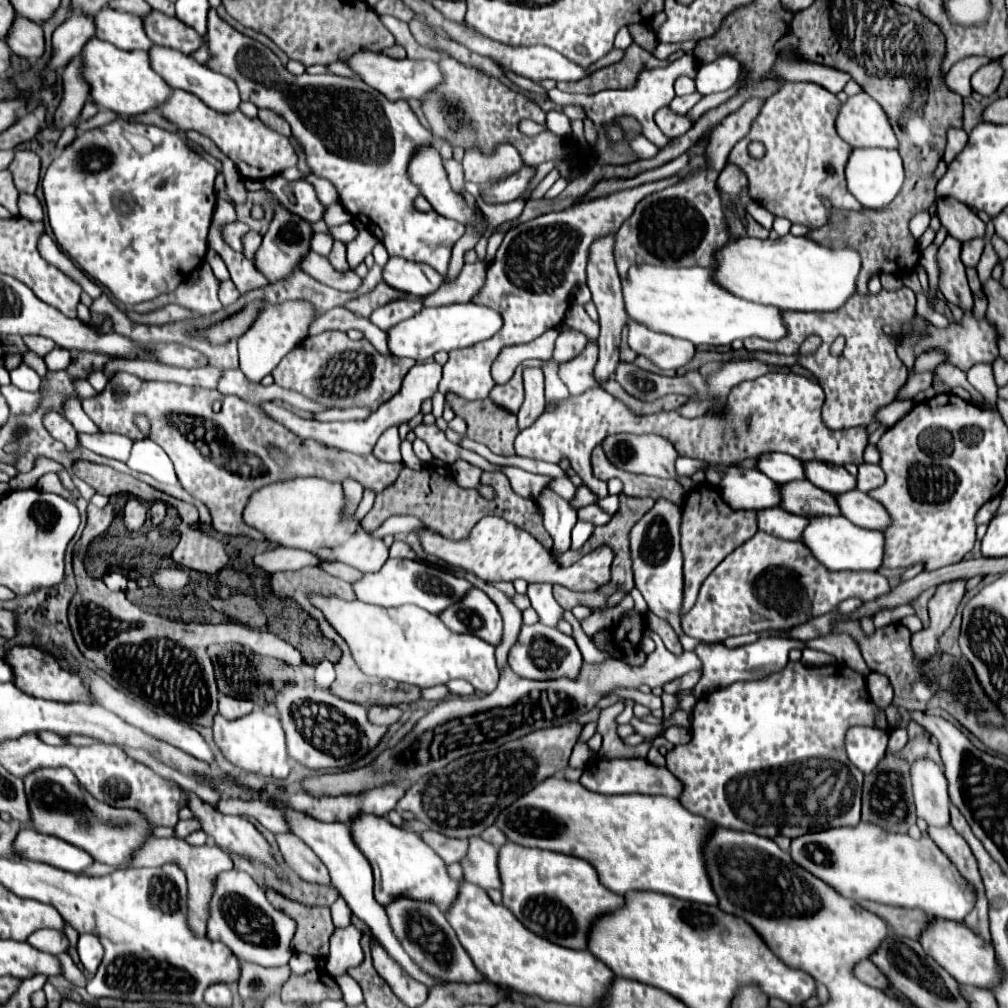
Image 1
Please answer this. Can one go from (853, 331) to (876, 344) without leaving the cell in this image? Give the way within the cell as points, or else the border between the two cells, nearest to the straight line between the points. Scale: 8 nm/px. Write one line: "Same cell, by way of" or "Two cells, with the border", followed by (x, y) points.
Same cell, by way of (864, 331)

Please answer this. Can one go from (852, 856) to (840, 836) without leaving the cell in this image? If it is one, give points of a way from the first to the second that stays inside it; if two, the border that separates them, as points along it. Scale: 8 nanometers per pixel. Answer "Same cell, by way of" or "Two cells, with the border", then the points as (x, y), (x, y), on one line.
Same cell, by way of (845, 846)

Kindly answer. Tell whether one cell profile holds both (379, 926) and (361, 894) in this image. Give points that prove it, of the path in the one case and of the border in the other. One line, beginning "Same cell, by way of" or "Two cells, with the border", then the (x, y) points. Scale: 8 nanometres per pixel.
Same cell, by way of (368, 910)

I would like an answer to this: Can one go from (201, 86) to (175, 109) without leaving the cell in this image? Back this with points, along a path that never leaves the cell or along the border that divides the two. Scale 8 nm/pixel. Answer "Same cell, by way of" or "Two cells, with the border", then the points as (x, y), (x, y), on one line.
Two cells, with the border (174, 90), (182, 89), (183, 91), (193, 93), (193, 95), (202, 99), (205, 105), (219, 113), (232, 113), (239, 108)

